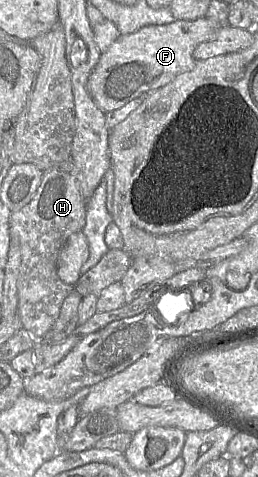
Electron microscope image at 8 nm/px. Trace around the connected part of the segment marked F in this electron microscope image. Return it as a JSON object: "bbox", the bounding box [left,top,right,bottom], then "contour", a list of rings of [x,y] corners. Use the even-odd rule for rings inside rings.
{"bbox":[87,16,224,113],"contour":[[[207,16],[196,20],[175,20],[164,25],[149,25],[138,31],[119,36],[100,55],[92,70],[87,90],[96,105],[105,113],[119,109],[145,92],[152,92],[194,68],[193,51],[202,42],[209,40],[224,23]]]}

